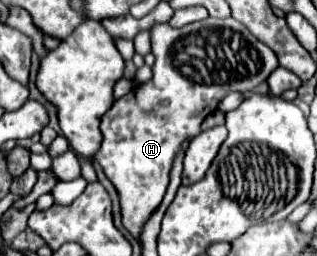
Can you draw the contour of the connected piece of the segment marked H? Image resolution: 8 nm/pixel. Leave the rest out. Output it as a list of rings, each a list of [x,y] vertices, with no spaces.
[[[220,19],[220,23],[202,23],[202,39],[194,39],[194,27],[186,25],[180,29],[170,27],[168,23],[152,27],[152,53],[156,57],[152,65],[152,79],[136,85],[128,95],[114,101],[114,105],[102,117],[102,145],[96,151],[94,159],[102,165],[106,177],[114,183],[120,205],[122,205],[122,223],[138,239],[138,233],[160,205],[176,155],[182,149],[186,139],[192,139],[202,133],[200,125],[206,115],[214,113],[218,103],[232,91],[248,93],[256,89],[268,75],[278,67],[278,59],[270,47],[260,43],[242,23],[236,19]]]

